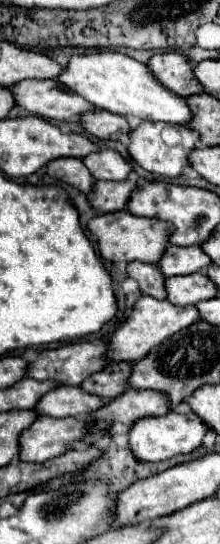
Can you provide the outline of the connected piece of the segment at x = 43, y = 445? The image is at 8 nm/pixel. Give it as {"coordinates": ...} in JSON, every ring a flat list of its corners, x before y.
{"coordinates":[[37,417,19,437,19,461,43,463,65,453,85,437,83,427,85,421,75,417]]}

